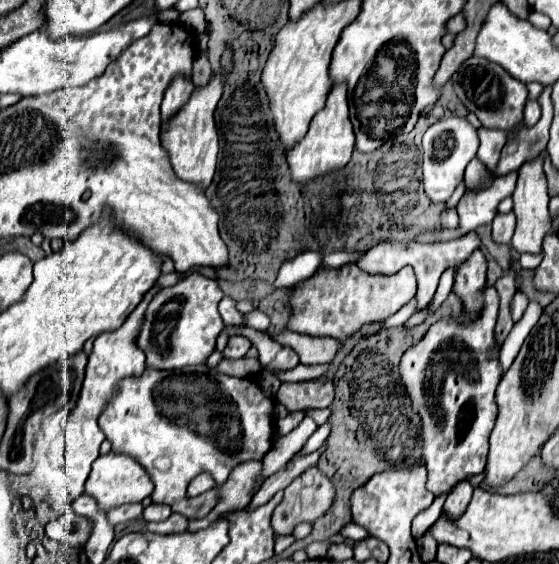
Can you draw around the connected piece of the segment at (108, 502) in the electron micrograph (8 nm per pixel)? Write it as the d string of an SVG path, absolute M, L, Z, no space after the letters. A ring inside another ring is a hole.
M110 452L106 456L100 456L94 460L92 464L92 472L86 480L86 494L92 496L102 510L110 510L116 508L120 504L130 504L130 502L142 502L146 496L152 494L152 480L148 476L148 472L144 470L142 464L138 464L134 458L126 456L126 454L118 454L118 452Z

